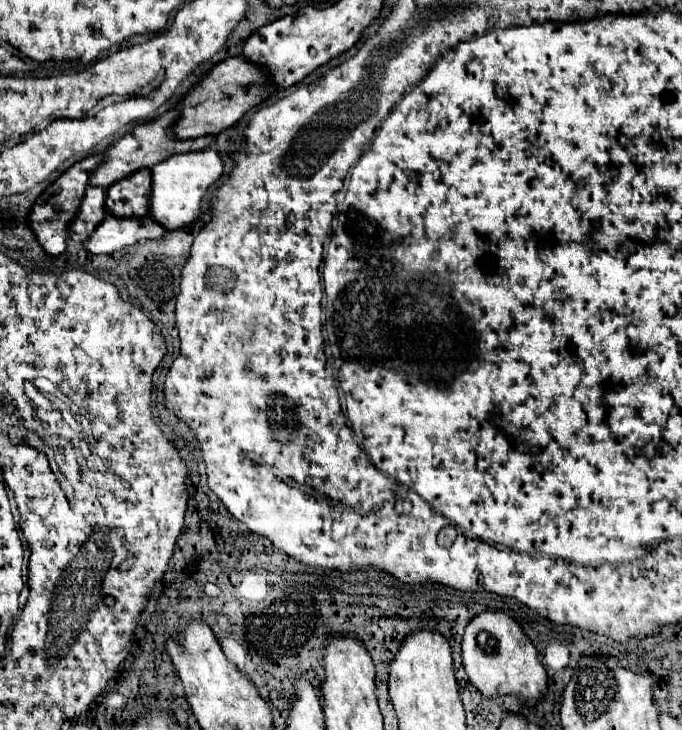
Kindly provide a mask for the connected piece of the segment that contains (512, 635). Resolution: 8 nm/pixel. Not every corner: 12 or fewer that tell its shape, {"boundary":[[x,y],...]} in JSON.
{"boundary":[[481,612],[463,666],[483,696],[535,704],[547,672],[521,624]]}

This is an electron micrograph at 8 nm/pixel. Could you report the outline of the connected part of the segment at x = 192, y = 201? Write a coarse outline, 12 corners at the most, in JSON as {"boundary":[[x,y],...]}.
{"boundary":[[213,148],[153,166],[151,216],[191,224],[221,176]]}

